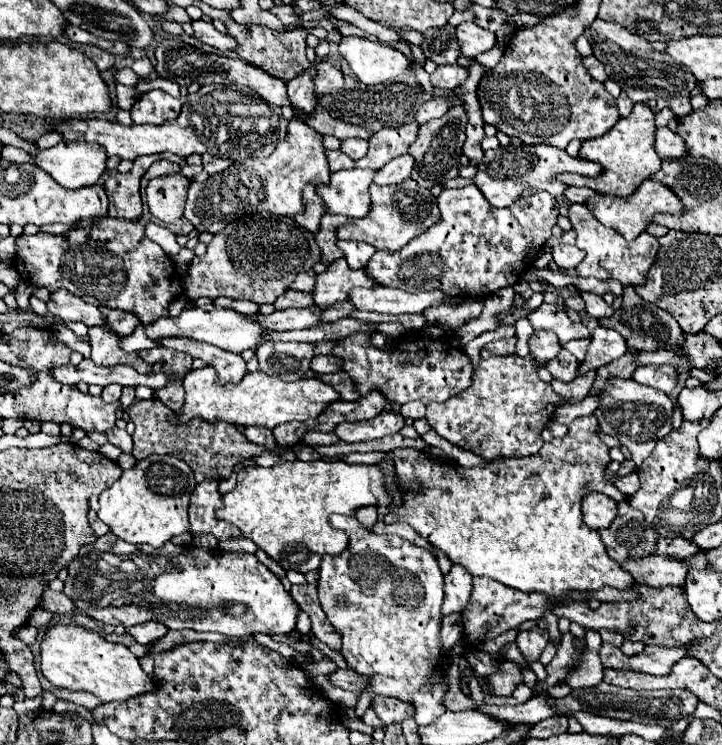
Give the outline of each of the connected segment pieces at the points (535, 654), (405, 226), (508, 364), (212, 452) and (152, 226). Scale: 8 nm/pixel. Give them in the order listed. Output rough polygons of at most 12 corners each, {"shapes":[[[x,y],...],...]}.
{"shapes":[[[535,626],[519,632],[515,642],[527,664],[539,660],[547,646],[547,630]],[[411,178],[369,188],[371,212],[337,228],[397,252],[441,220],[437,198]],[[533,356],[481,360],[429,404],[437,434],[487,461],[537,454],[567,404]],[[135,400],[133,456],[173,454],[197,482],[225,480],[259,456],[225,422],[173,424],[159,400]],[[149,222],[145,236],[173,260],[181,246],[165,226]]]}

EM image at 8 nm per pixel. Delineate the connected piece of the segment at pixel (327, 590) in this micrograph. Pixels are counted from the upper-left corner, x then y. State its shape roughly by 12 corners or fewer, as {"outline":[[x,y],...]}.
{"outline":[[351,516],[319,602],[349,668],[443,712],[435,554]]}

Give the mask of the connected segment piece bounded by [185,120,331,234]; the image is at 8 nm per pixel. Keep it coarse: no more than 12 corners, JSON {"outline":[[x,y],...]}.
{"outline":[[291,120],[263,160],[191,182],[185,218],[221,232],[249,212],[305,212],[331,172],[323,136]]}

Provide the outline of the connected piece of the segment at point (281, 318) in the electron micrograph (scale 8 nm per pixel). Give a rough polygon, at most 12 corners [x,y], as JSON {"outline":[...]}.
{"outline":[[289,308],[259,316],[275,330],[303,330],[321,324],[323,308]]}

